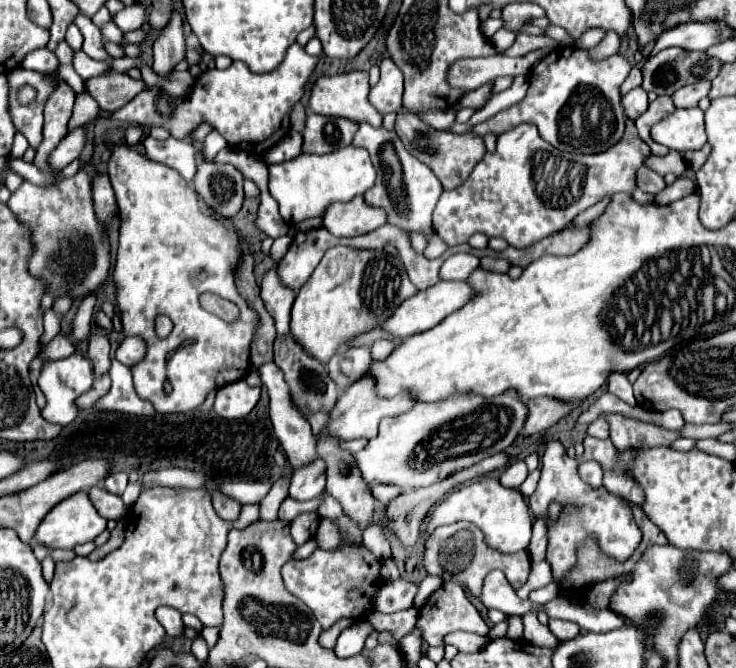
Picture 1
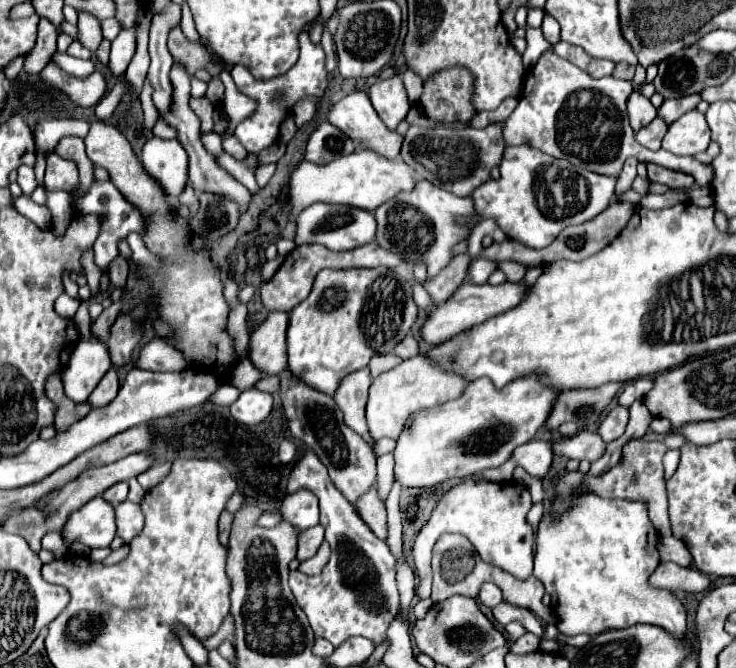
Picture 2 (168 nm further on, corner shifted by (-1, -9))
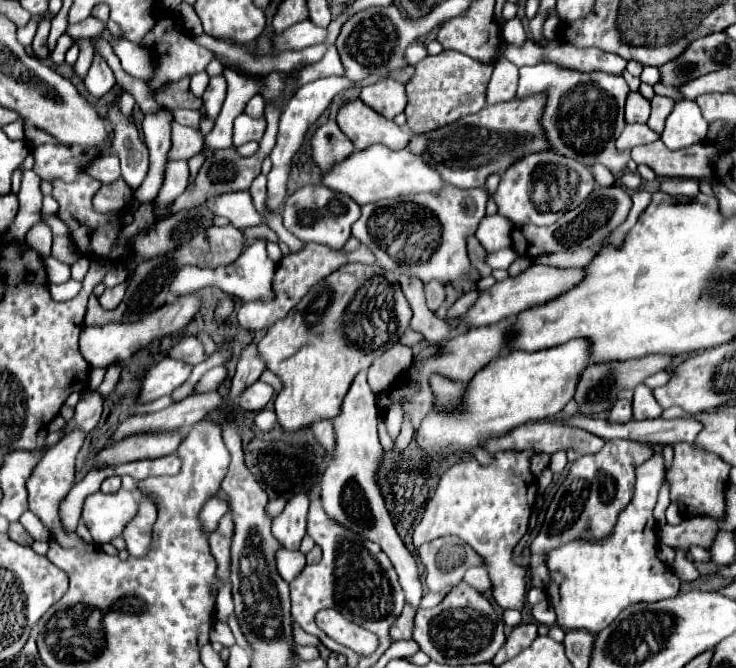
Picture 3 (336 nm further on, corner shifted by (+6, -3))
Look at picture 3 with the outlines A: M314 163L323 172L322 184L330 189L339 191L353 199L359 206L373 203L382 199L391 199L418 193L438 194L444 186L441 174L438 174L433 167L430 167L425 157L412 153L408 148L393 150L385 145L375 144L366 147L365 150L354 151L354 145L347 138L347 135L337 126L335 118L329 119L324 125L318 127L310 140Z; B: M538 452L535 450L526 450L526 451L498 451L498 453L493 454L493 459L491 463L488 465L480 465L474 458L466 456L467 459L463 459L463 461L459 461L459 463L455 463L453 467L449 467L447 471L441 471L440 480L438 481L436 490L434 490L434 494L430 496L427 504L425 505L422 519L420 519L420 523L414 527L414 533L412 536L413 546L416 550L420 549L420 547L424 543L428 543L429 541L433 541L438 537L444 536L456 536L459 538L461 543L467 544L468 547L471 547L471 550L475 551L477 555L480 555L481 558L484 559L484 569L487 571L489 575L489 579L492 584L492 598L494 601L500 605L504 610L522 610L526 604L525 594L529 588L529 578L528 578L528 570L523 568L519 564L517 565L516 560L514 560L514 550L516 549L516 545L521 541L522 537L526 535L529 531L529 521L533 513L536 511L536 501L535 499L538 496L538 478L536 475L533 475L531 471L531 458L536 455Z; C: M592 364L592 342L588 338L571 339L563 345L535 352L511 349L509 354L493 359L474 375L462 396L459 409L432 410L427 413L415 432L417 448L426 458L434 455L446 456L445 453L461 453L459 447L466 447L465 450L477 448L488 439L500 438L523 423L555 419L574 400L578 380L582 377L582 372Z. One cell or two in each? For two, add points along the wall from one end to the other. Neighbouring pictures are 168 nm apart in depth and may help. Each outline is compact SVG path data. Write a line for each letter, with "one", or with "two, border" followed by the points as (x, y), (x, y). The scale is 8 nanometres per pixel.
A: two, border (354, 152), (338, 162), (323, 173)
B: one
C: one

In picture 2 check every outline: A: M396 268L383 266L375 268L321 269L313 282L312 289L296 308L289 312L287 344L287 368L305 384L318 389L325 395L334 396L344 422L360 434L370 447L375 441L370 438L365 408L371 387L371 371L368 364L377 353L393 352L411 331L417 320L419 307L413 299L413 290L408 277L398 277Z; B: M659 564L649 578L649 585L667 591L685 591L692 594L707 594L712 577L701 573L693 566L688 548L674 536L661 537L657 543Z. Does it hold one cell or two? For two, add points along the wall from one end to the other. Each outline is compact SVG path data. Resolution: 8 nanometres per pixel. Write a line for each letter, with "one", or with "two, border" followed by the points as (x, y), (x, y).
A: two, border (367, 366), (358, 368), (344, 376), (339, 381), (333, 395)
B: two, border (659, 564), (661, 562), (674, 562), (681, 566), (691, 565)

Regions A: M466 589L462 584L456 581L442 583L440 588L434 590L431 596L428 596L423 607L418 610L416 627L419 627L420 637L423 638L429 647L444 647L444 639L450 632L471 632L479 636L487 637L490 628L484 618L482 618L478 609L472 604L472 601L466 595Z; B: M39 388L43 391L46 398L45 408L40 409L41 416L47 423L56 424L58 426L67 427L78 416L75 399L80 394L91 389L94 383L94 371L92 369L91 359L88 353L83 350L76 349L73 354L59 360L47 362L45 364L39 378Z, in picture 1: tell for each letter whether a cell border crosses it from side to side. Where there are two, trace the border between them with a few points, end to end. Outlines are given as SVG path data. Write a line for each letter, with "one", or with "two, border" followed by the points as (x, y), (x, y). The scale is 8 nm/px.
A: one
B: one

